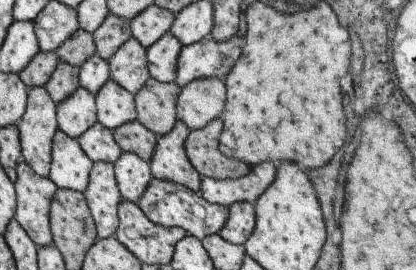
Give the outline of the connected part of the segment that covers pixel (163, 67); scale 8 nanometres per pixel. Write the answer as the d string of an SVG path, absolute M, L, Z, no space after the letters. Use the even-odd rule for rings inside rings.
M171 32L152 43L147 48L148 70L151 76L165 83L174 83L182 47L183 44Z

